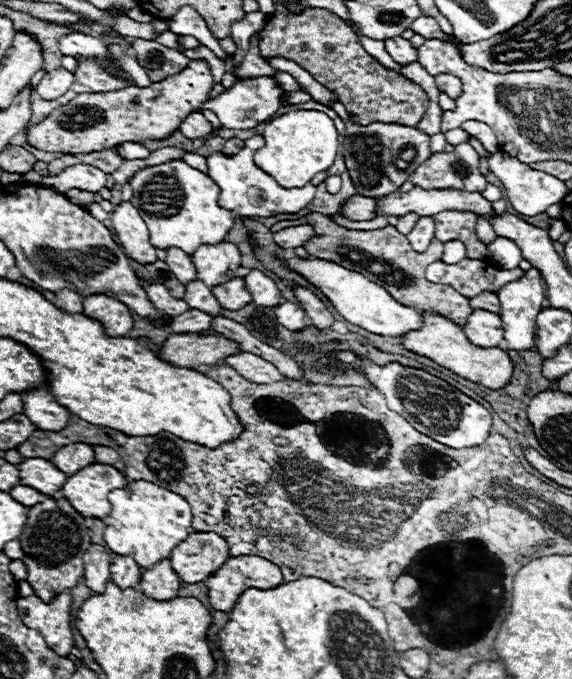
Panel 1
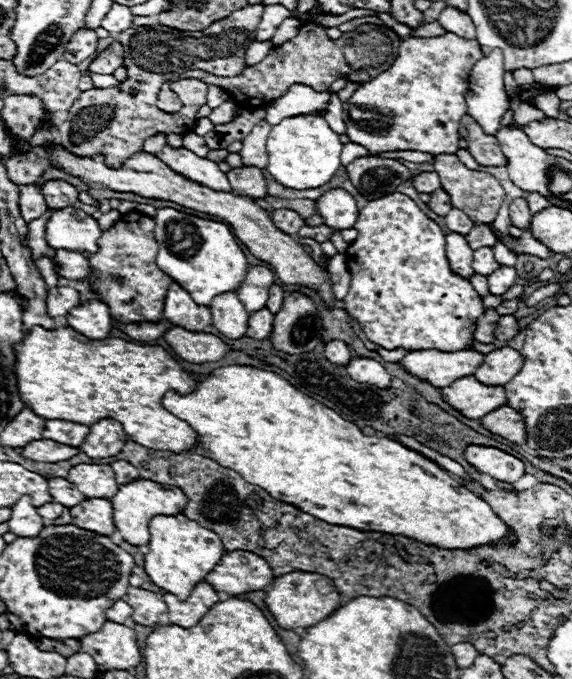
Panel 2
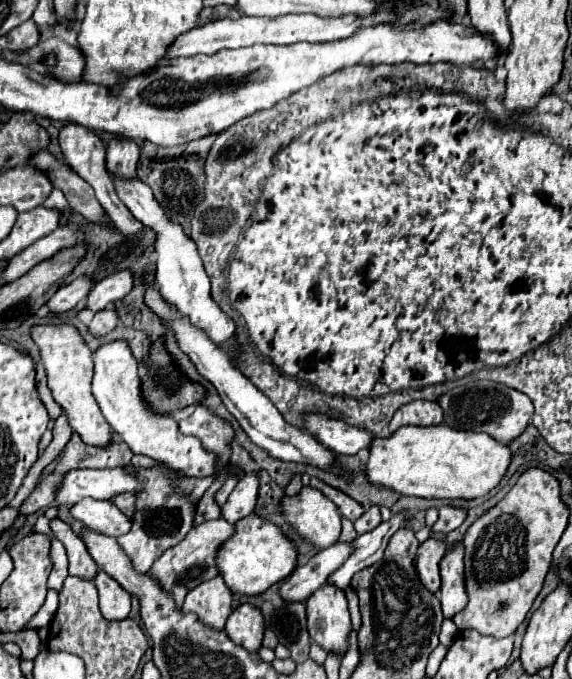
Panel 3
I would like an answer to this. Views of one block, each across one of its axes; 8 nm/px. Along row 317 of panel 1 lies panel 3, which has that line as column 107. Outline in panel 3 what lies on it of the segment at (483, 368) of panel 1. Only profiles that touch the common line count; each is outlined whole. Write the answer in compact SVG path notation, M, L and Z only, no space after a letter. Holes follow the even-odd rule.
M46 324L46 326L32 326L30 334L32 334L32 340L38 344L42 362L46 366L48 388L52 390L54 400L66 412L72 430L78 432L86 444L94 444L94 446L108 444L112 440L112 428L104 420L100 406L96 404L90 392L90 384L94 376L92 352L86 346L84 338L80 336L78 328L72 324Z

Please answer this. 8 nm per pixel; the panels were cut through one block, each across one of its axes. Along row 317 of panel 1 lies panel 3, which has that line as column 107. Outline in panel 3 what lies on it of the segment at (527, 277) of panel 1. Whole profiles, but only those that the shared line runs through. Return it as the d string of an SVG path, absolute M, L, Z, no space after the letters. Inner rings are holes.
M84 498L70 508L70 516L82 522L86 528L100 532L104 536L112 536L112 538L122 536L130 528L130 518L124 516L108 500Z

